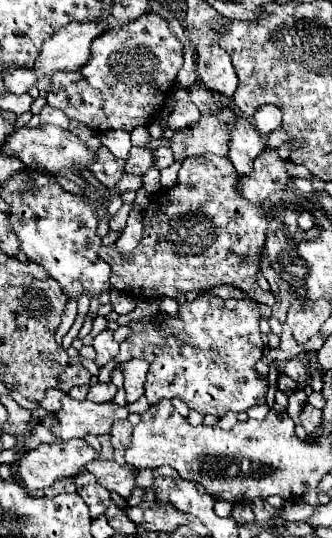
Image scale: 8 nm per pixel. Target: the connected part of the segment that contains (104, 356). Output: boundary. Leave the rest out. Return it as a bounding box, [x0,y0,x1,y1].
[92,328,120,366]

